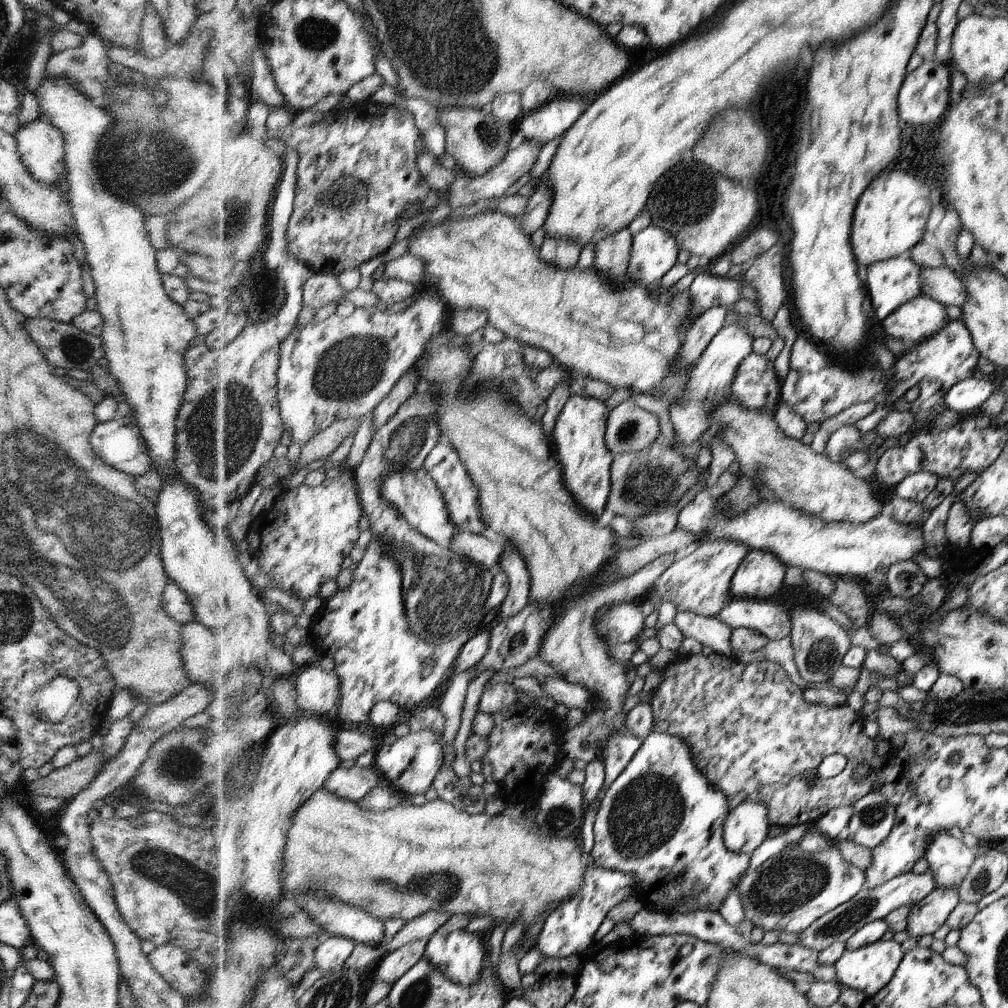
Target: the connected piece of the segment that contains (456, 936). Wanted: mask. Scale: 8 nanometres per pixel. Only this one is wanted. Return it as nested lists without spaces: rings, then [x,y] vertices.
[[[458,929],[436,933],[428,943],[425,957],[454,982],[472,987],[481,978],[484,956],[480,933]]]

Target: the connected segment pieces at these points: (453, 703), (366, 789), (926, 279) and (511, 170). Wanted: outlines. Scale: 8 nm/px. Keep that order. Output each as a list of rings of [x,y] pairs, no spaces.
[[[471,669],[462,671],[462,674],[452,678],[452,684],[448,686],[442,701],[438,707],[444,712],[446,720],[446,728],[442,734],[443,740],[447,745],[451,745],[454,741],[461,724],[462,705],[466,697],[469,683],[477,676]]]
[[[375,764],[368,767],[339,766],[330,776],[325,788],[340,798],[359,802],[381,784],[383,776]]]
[[[946,265],[922,267],[920,278],[923,281],[921,292],[943,305],[956,305],[961,308],[966,295],[962,281]]]
[[[517,140],[510,146],[508,155],[504,155],[503,159],[500,159],[484,174],[473,176],[461,174],[451,190],[452,206],[470,206],[470,204],[474,204],[480,199],[484,200],[484,198],[498,198],[502,196],[510,185],[514,184],[516,180],[522,178],[530,170],[541,148],[537,141]]]

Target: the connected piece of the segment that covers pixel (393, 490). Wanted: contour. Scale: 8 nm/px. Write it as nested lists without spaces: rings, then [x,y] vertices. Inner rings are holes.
[[[424,466],[416,472],[406,469],[392,473],[383,480],[381,495],[390,500],[406,520],[428,538],[434,539],[444,547],[450,547],[459,528],[452,522],[451,509],[443,490],[432,473]]]

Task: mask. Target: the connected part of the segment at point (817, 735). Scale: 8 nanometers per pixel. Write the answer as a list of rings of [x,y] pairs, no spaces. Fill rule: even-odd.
[[[701,652],[697,655],[689,655],[681,658],[680,660],[677,656],[674,661],[665,666],[664,670],[660,671],[663,671],[662,681],[653,690],[654,695],[649,703],[650,709],[652,709],[653,712],[653,732],[666,733],[680,737],[689,746],[689,751],[695,761],[696,768],[699,768],[699,771],[703,773],[720,792],[723,792],[727,796],[727,799],[730,801],[731,809],[738,807],[740,803],[744,803],[745,801],[752,801],[767,805],[769,820],[772,826],[776,825],[790,828],[800,824],[814,823],[822,815],[826,815],[828,811],[841,806],[853,805],[856,801],[862,799],[863,796],[870,794],[877,781],[877,775],[880,774],[880,771],[886,765],[884,760],[882,760],[882,762],[871,761],[872,758],[876,756],[874,744],[872,744],[872,739],[869,737],[868,732],[862,730],[862,718],[860,718],[858,711],[852,709],[847,703],[828,707],[826,705],[814,706],[814,703],[804,700],[805,694],[802,694],[802,690],[800,690],[798,686],[794,686],[794,683],[790,680],[784,668],[776,661],[764,660],[756,663],[744,663],[737,660],[735,655],[708,656]],[[830,754],[842,754],[842,756],[845,756],[847,760],[845,769],[834,777],[820,777],[817,773],[817,768],[820,766],[822,760],[824,760],[826,756],[830,756]],[[860,763],[866,763],[871,768],[871,773],[866,780],[857,783],[852,778],[852,773],[855,766]]]

